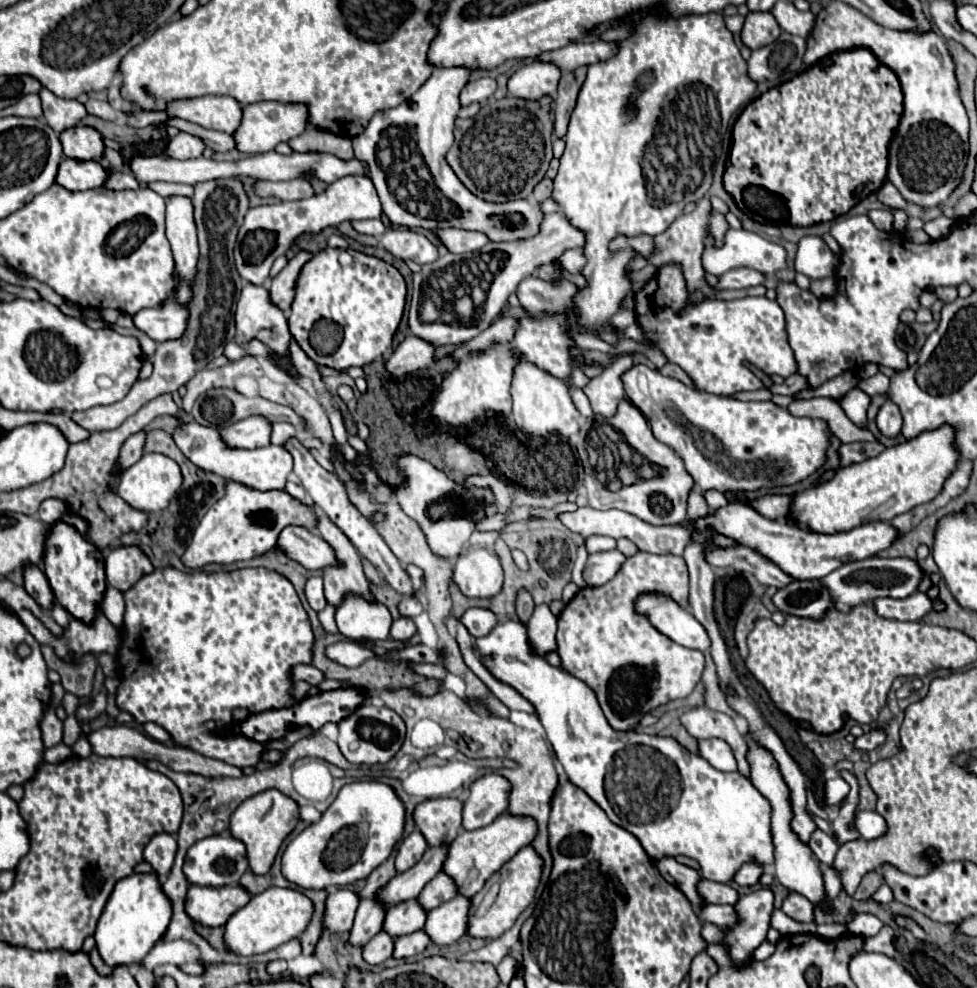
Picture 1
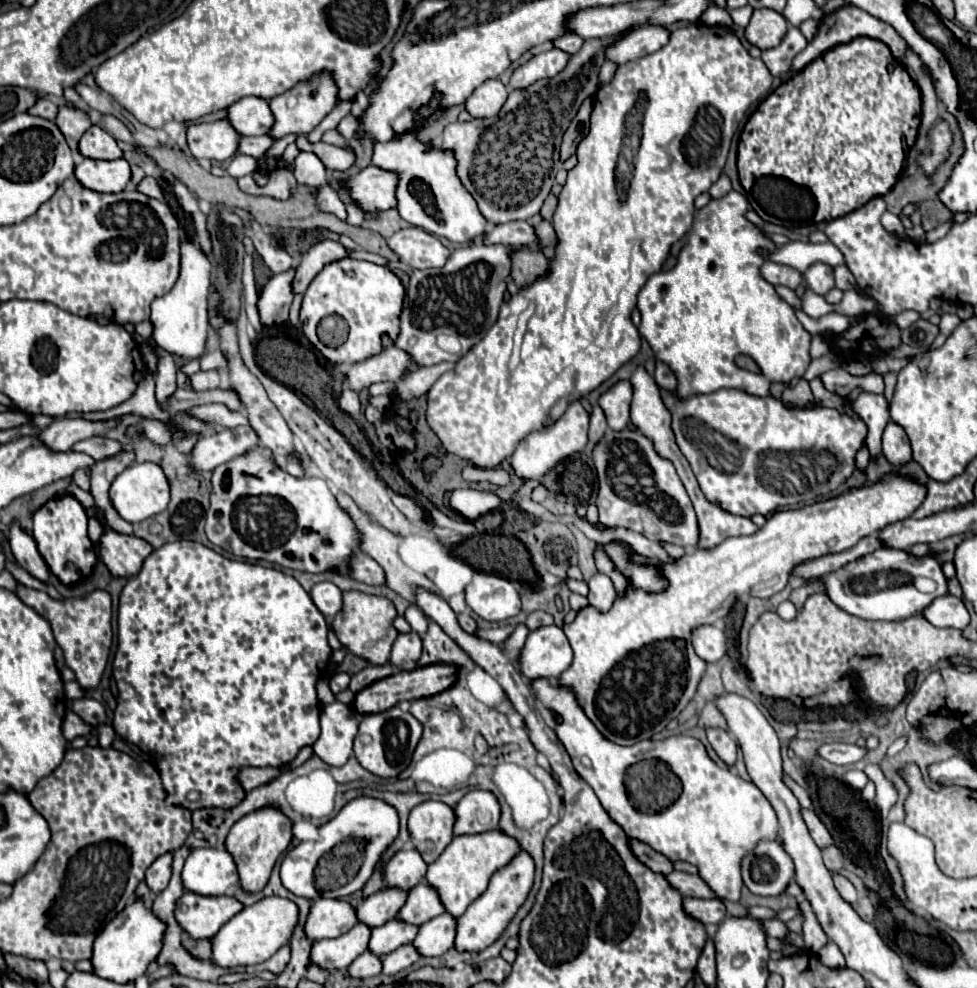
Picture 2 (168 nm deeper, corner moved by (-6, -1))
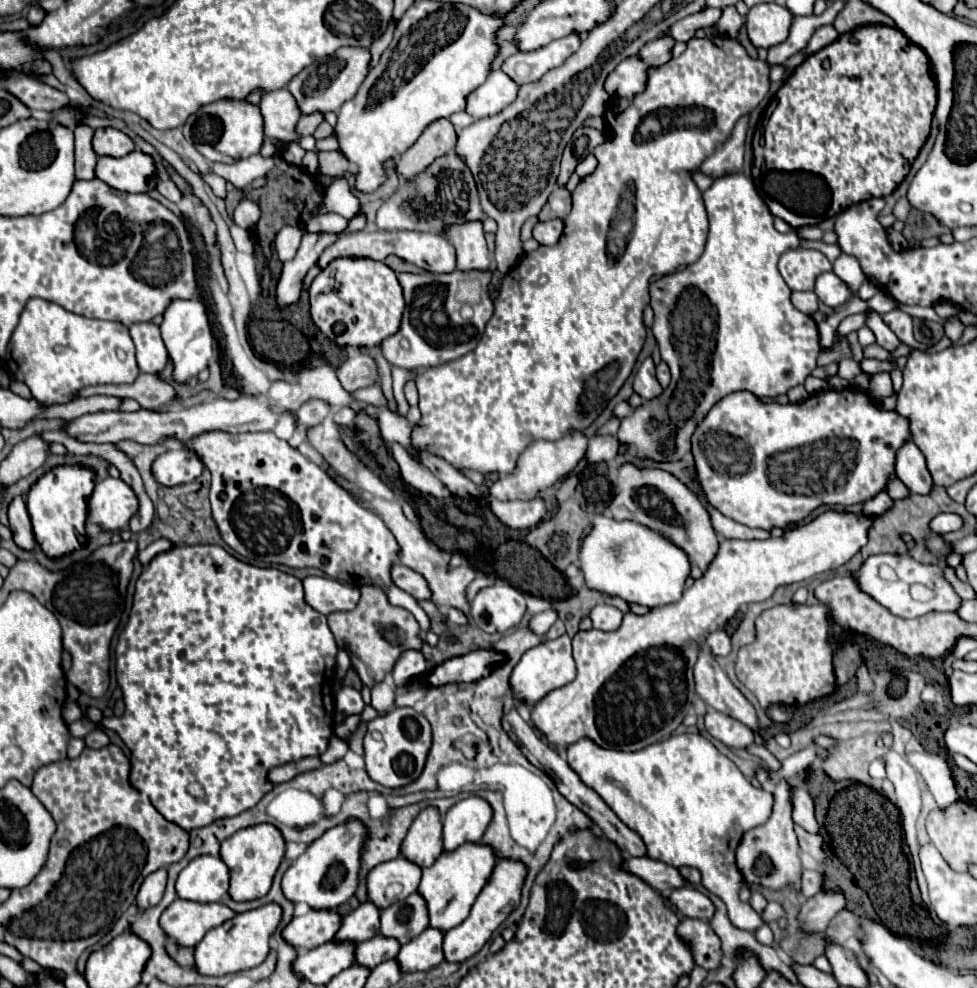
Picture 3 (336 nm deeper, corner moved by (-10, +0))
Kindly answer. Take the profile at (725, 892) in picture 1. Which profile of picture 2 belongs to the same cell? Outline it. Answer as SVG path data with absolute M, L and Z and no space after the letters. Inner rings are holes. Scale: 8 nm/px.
M672 872L666 876L666 880L678 888L684 896L692 896L692 898L716 898L716 894L712 894L712 888L694 874L686 874L686 872Z

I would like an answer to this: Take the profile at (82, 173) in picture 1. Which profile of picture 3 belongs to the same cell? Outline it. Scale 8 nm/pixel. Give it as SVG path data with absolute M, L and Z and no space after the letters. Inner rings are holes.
M134 149L126 157L100 157L96 177L126 193L148 193L154 187L156 161L148 153Z

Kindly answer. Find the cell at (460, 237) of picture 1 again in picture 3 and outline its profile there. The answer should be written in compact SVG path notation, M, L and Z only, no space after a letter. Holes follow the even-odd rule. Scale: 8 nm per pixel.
M552 219L534 225L534 239L540 245L556 245L564 233L564 219Z

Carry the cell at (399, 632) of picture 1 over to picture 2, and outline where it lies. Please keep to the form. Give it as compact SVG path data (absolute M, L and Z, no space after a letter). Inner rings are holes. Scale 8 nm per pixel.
M416 632L398 634L396 642L392 644L390 662L394 666L410 666L420 658L420 652L422 652L422 640Z

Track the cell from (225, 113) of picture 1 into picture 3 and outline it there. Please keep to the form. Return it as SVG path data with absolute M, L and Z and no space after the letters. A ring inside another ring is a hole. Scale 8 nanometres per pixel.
M278 89L272 93L264 93L262 101L262 117L264 117L264 131L266 137L278 139L282 143L298 143L302 149L314 149L314 135L298 135L296 123L302 117L296 99L288 89Z

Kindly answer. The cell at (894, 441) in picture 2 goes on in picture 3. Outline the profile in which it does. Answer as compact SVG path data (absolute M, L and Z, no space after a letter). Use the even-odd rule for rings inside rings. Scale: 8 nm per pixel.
M912 441L896 453L896 475L912 493L918 495L928 495L934 487L934 481L926 469L926 459Z

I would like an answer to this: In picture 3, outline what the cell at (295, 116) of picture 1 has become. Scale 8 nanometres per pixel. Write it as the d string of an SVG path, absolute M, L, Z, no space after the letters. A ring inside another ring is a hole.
M340 47L332 57L316 59L308 69L302 69L290 83L288 91L296 97L302 113L314 113L314 111L338 111L344 101L352 99L360 87L360 83L368 75L370 65L370 49L356 49L356 47Z

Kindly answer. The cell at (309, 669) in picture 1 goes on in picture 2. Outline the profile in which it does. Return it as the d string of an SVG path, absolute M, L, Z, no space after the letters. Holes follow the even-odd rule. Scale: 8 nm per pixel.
M336 672L334 676L330 676L330 690L338 694L340 690L348 688L348 682L350 682L350 676L346 672Z

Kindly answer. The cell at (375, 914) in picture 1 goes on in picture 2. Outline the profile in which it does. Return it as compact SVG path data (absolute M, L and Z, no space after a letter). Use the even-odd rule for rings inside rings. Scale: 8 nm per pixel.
M358 922L350 932L338 938L314 942L310 960L324 970L348 968L356 960L356 956L360 956L368 948L370 934L372 930L368 930L368 926L360 926Z

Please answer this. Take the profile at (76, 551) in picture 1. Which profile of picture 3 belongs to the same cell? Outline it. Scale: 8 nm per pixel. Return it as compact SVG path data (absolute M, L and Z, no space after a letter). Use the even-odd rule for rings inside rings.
M58 465L48 473L44 473L28 491L26 507L32 519L34 537L48 557L66 555L80 549L82 543L86 545L86 531L84 531L86 509L88 509L86 503L88 497L92 495L94 479L96 473L90 467Z

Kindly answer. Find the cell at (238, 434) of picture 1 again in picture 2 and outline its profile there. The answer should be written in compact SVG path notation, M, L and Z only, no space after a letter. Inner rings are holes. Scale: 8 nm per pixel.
M250 426L204 434L190 456L190 464L194 470L214 470L220 464L238 458L240 454L248 454L248 450L254 450L256 446L258 438Z

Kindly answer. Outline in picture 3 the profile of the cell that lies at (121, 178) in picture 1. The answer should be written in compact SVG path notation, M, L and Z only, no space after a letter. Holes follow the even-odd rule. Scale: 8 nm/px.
M168 179L168 181L158 181L156 189L158 189L166 199L170 199L170 201L174 201L174 203L180 203L180 199L182 199L182 191L180 191L170 179Z

